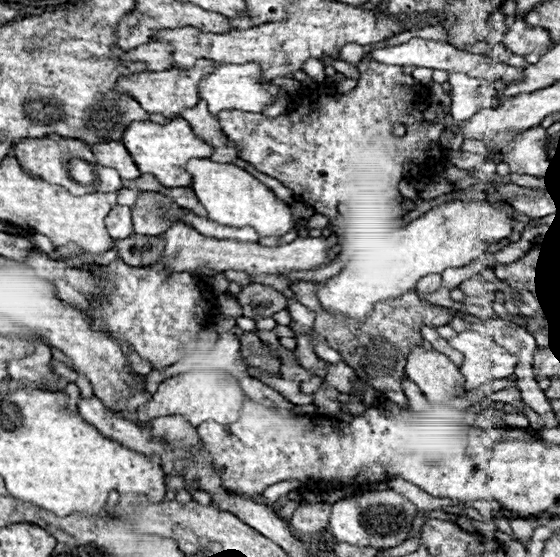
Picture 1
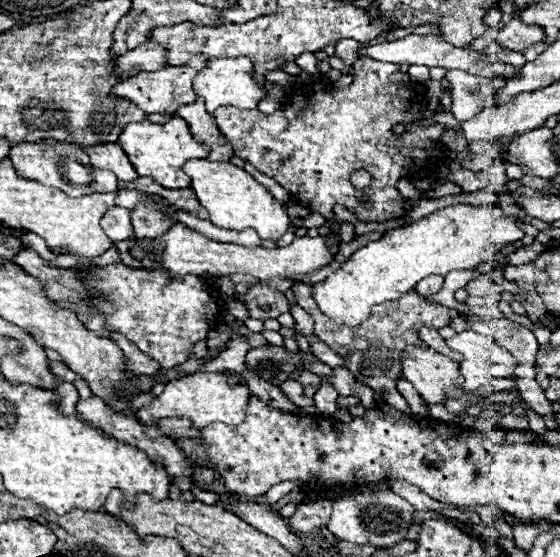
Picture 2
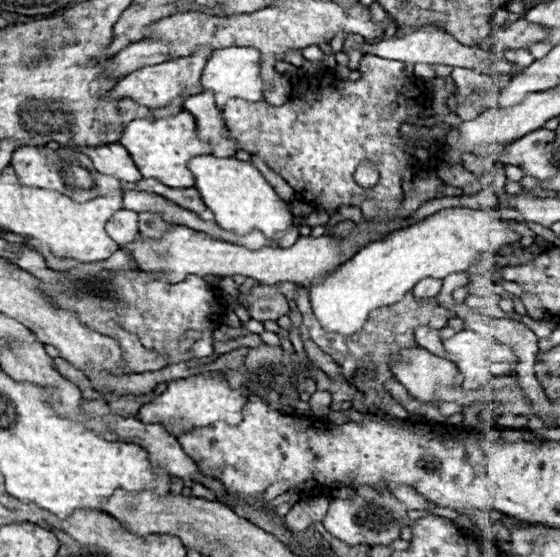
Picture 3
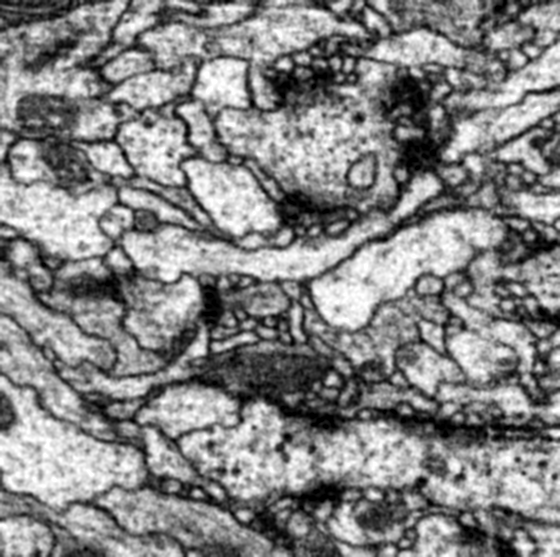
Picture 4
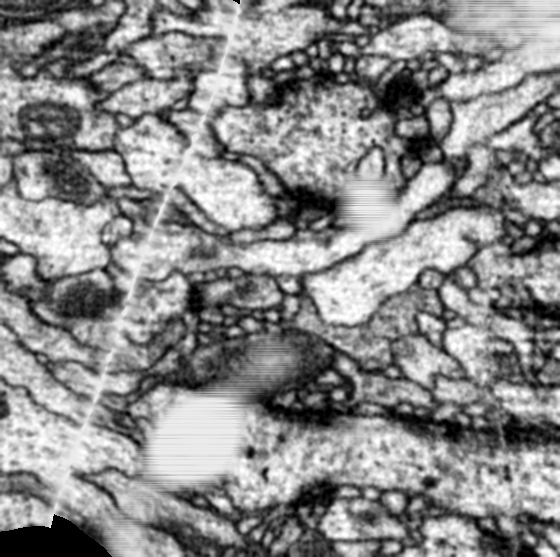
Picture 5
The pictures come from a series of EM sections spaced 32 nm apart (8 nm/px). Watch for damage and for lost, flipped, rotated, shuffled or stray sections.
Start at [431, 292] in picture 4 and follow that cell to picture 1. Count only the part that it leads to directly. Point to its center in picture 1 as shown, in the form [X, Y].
[432, 284]

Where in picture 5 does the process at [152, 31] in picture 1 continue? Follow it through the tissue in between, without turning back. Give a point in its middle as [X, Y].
[135, 25]

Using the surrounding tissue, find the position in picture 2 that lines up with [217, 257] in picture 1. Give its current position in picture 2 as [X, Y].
[223, 259]

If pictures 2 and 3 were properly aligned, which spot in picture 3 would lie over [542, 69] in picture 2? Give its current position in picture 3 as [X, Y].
[548, 69]

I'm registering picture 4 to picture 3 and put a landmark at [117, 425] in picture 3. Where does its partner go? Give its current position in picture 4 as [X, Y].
[114, 426]

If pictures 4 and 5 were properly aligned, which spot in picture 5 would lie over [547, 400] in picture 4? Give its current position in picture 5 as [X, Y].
[553, 400]

